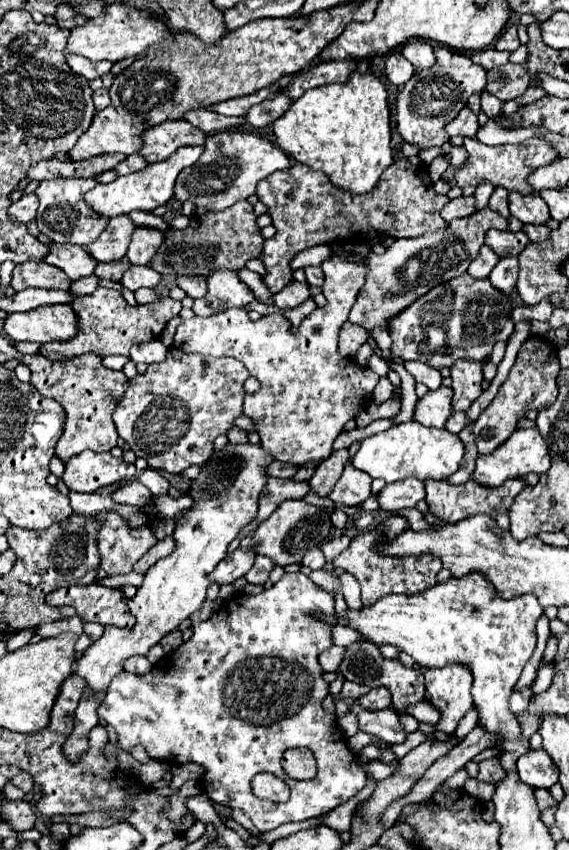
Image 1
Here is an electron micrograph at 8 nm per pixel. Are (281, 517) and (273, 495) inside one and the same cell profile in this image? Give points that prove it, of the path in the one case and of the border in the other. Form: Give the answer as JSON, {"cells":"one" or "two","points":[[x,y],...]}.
{"cells":"two","points":[[240,548],[241,541],[247,535],[253,534],[259,523],[268,519],[269,515],[283,501],[287,499],[303,499]]}

